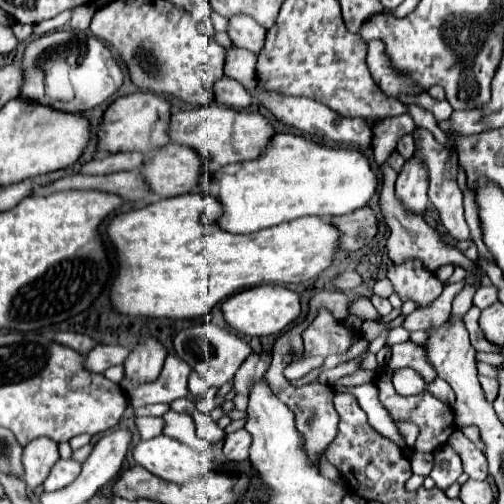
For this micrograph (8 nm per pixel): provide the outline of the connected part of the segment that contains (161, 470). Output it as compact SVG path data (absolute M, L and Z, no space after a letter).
M167 435L139 441L133 447L133 459L153 475L159 475L161 479L173 483L199 479L213 469L211 461L205 455Z

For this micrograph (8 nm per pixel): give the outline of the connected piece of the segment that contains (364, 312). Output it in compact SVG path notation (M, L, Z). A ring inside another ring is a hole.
M355 297L355 305L351 307L351 311L353 311L353 315L361 317L363 321L377 321L377 319L381 319L381 315L373 309L373 305L371 305L371 301L367 297Z

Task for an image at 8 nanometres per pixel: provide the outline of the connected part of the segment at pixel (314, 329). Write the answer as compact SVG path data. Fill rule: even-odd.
M321 307L311 325L303 331L303 357L341 355L347 353L353 343L353 331L337 321L329 309Z

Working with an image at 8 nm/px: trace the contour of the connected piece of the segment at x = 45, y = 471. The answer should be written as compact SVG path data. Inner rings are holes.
M39 437L39 439L31 441L23 449L23 467L25 467L23 481L27 483L27 487L37 489L47 479L53 463L57 459L59 459L59 451L57 451L55 441L47 439L47 437Z

